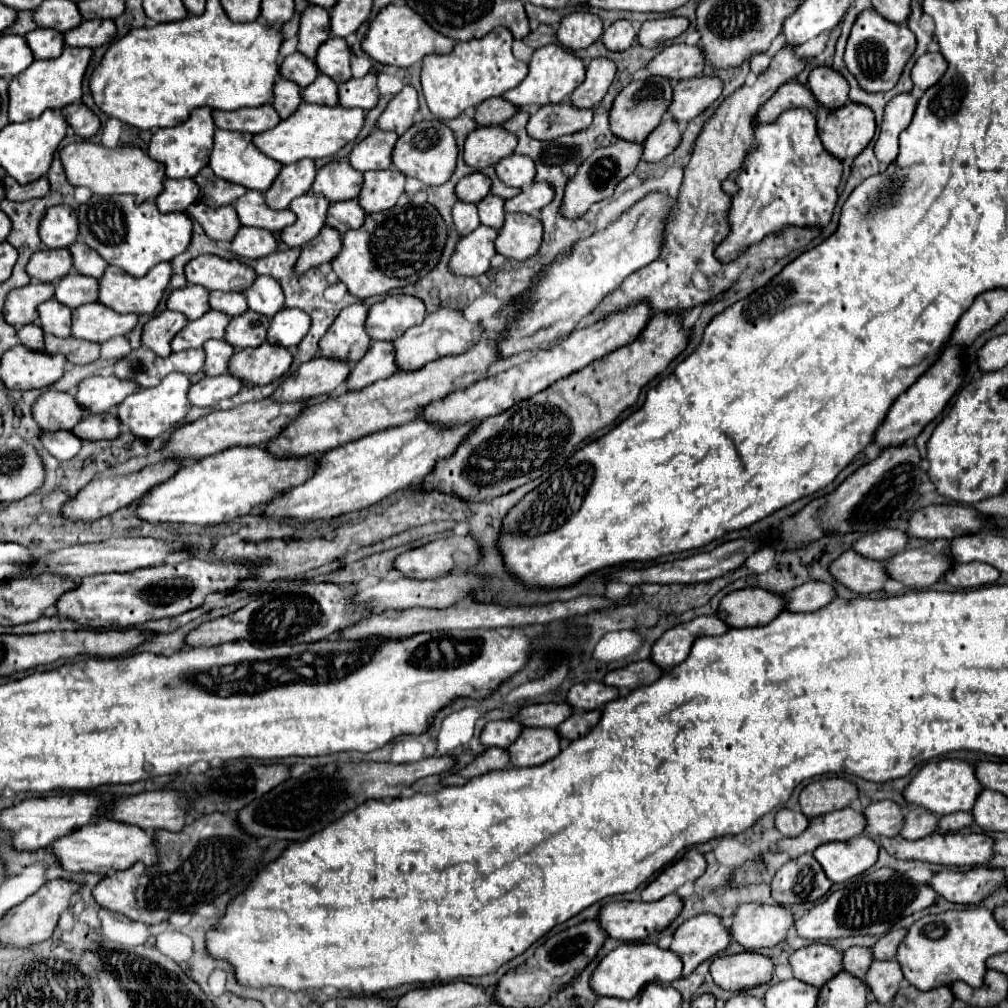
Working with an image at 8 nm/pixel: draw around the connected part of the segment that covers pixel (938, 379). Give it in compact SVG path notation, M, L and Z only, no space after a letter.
M947 347L943 351L943 355L915 381L915 385L911 385L911 389L907 389L907 393L903 393L889 409L887 417L883 419L883 423L877 427L873 443L879 449L887 449L887 447L899 447L903 445L903 441L911 441L915 439L929 421L933 421L943 407L947 405L947 401L955 395L955 391L959 389L963 377L961 377L961 359L959 359L959 347Z

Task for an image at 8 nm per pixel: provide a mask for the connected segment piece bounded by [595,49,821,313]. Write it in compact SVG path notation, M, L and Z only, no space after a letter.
M781 49L775 55L779 67L767 69L761 73L755 81L755 85L743 85L733 95L729 95L723 105L713 113L711 119L707 119L701 135L695 141L693 155L689 165L685 167L685 179L679 189L677 203L673 207L673 215L665 229L665 243L661 249L661 255L641 267L639 271L631 273L619 289L615 289L597 309L595 313L601 313L607 309L621 309L631 303L647 299L653 309L669 311L679 307L695 307L713 303L715 297L725 293L737 277L745 269L761 269L769 259L783 259L795 249L805 249L817 235L821 235L819 227L793 227L787 225L779 233L767 235L763 241L743 249L739 257L731 263L721 263L715 259L715 247L729 235L729 207L731 197L721 189L721 183L729 177L729 173L739 171L745 157L755 149L755 129L757 129L757 111L759 107L771 99L771 95L781 87L785 81L795 79L803 67L805 59L795 57L793 49Z

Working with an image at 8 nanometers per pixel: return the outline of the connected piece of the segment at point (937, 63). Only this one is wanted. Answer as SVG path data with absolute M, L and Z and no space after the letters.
M925 53L915 61L911 69L911 81L921 91L927 91L943 77L945 71L947 71L947 61L943 59L941 53Z

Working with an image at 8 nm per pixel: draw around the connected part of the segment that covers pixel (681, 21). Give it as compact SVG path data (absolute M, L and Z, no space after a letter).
M663 17L663 19L651 19L645 21L637 33L637 41L643 47L657 47L659 43L667 39L679 37L689 27L689 21L685 17Z

